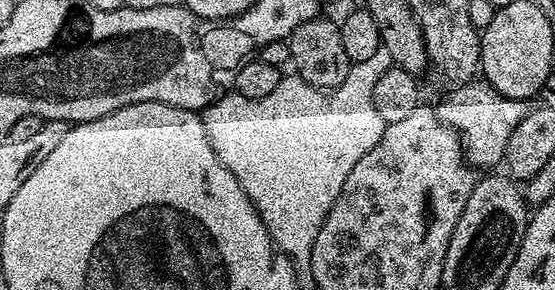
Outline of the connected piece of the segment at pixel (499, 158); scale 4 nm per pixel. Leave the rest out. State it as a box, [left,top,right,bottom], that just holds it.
[435,77,529,168]

